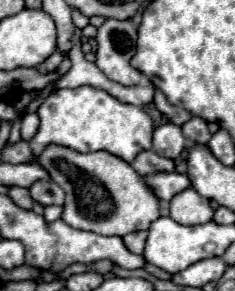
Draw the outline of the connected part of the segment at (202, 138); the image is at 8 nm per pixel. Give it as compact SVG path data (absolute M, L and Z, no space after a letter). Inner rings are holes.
M194 116L188 122L182 124L182 132L186 136L188 142L198 142L198 144L206 144L210 140L210 132L208 132L208 124L206 120Z

